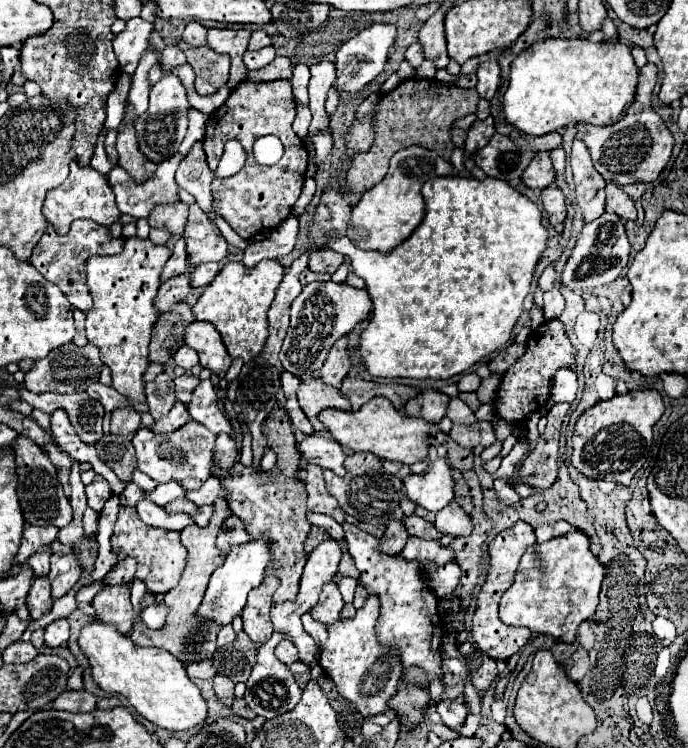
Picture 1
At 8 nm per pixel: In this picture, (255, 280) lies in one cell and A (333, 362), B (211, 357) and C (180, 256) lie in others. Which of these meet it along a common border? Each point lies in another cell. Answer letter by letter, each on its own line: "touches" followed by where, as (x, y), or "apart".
A: apart
B: touches (219, 334)
C: apart

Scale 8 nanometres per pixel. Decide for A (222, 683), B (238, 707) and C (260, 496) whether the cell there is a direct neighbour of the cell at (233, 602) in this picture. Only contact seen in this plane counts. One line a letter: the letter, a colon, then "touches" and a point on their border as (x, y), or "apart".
A: apart
B: apart
C: touches (268, 546)

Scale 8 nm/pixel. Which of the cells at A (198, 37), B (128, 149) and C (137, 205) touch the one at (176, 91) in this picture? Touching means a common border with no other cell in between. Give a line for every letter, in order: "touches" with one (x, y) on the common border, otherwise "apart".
A: apart
B: touches (139, 147)
C: touches (170, 156)

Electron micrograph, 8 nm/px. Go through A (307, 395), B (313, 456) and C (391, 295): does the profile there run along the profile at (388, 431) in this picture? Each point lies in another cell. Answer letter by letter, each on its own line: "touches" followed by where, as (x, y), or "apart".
A: touches (328, 408)
B: touches (337, 442)
C: apart

